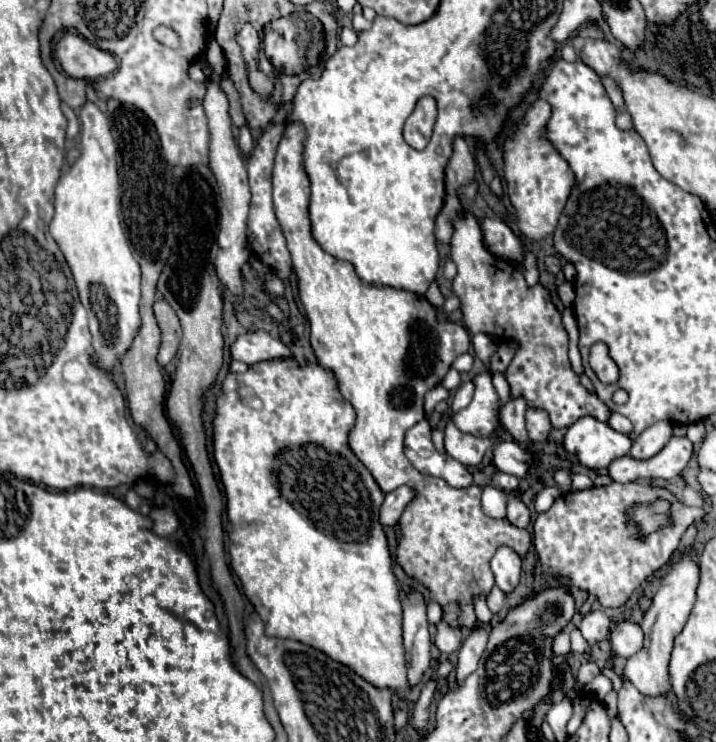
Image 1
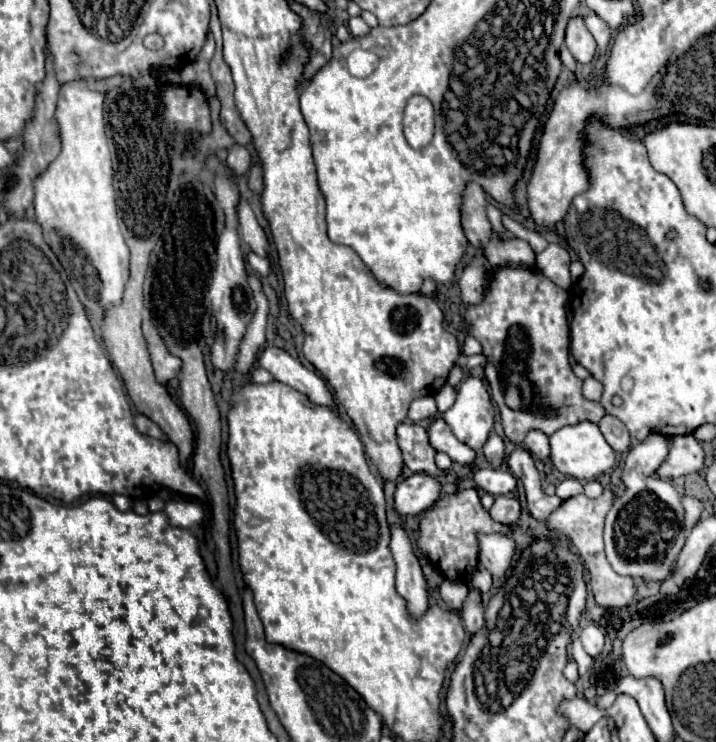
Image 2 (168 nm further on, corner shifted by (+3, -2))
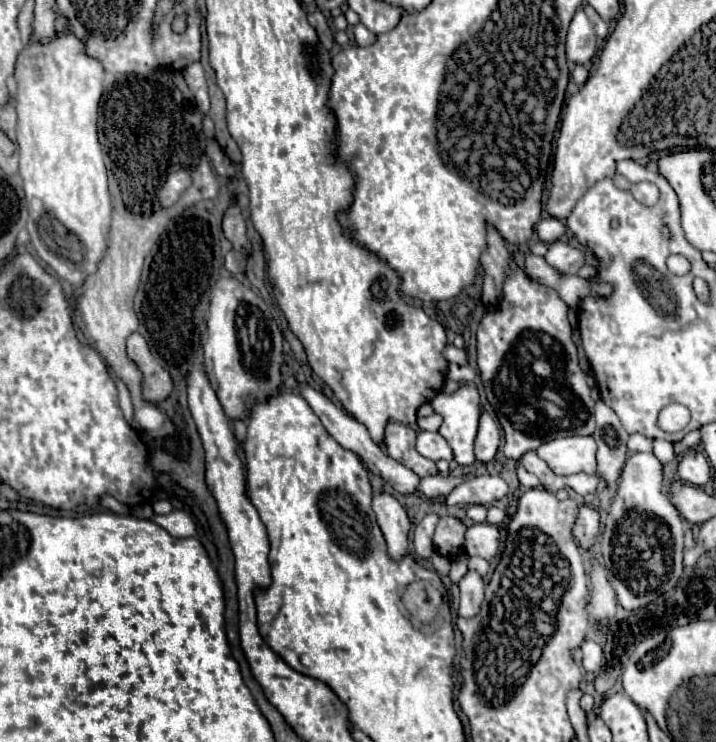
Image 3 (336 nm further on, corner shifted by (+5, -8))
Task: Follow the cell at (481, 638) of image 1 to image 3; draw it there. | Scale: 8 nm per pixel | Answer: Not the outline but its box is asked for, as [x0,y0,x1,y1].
[458,570,484,618]

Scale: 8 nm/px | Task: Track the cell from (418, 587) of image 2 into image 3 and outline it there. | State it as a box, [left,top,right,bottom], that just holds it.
[372,492,410,560]

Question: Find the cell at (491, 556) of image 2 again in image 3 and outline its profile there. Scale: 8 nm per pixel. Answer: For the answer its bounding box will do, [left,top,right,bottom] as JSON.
[464,522,500,560]

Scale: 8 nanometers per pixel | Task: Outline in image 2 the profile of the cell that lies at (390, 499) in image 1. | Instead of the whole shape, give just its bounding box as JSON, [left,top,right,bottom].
[394,474,440,514]

